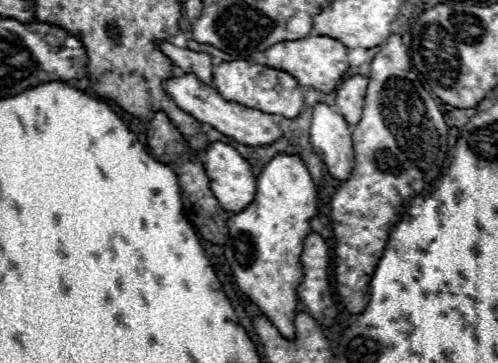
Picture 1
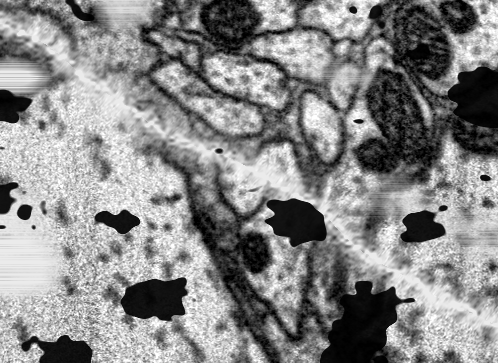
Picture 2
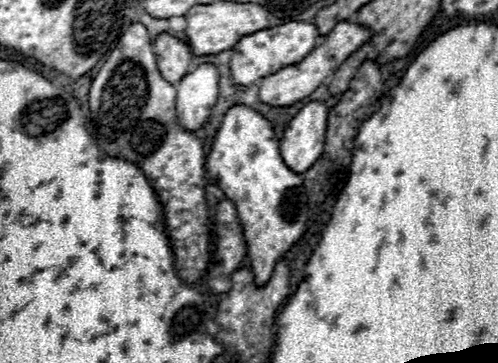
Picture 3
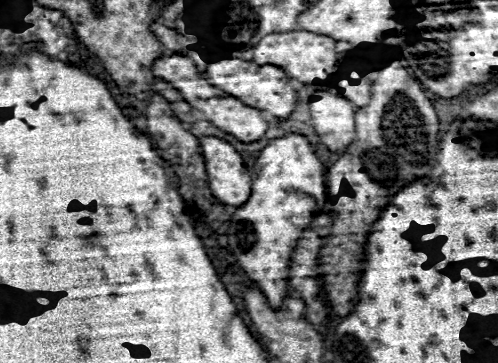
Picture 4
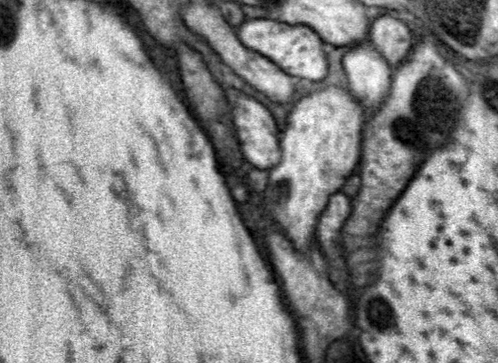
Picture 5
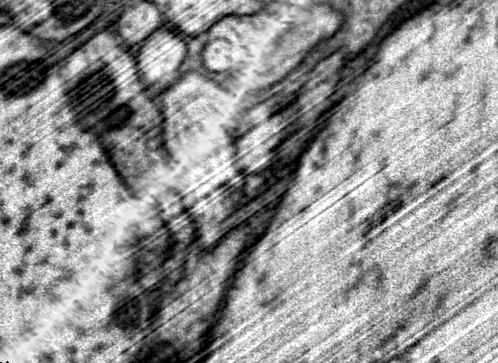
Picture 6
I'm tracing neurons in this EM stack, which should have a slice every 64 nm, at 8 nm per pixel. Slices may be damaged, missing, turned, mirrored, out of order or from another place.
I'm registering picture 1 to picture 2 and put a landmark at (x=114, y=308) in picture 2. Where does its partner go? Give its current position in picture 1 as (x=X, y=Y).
(x=104, y=301)

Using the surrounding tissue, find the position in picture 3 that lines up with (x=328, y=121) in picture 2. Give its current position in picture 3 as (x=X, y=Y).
(x=191, y=98)

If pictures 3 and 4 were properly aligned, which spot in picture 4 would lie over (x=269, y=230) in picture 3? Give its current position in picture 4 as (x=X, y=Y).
(x=267, y=264)

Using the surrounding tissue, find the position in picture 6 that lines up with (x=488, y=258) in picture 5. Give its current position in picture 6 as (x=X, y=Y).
(x=30, y=240)

